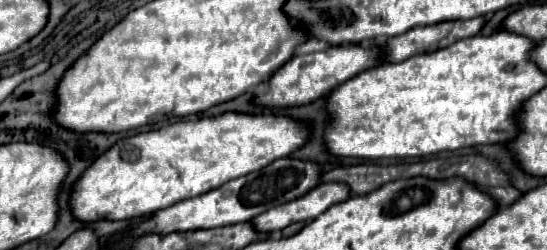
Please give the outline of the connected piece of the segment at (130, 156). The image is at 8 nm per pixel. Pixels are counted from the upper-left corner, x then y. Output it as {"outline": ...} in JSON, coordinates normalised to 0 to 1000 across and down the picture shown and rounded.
{"outline":[[[413,448],[395,472],[366,472],[340,488],[333,480],[322,496],[307,496],[293,520],[234,544],[205,576],[190,616],[183,616],[139,720],[128,776],[128,840],[132,864],[154,896],[179,880],[249,880],[267,856],[282,856],[296,832],[307,832],[322,808],[402,752],[410,728],[428,720],[435,704],[479,680],[486,656],[530,624],[541,592],[559,568],[563,544],[563,504],[545,480],[523,464],[461,464],[431,448]]]}

